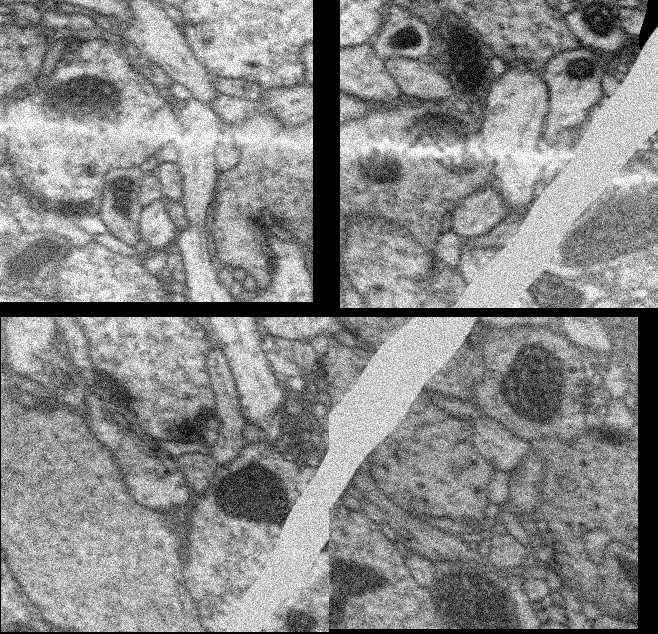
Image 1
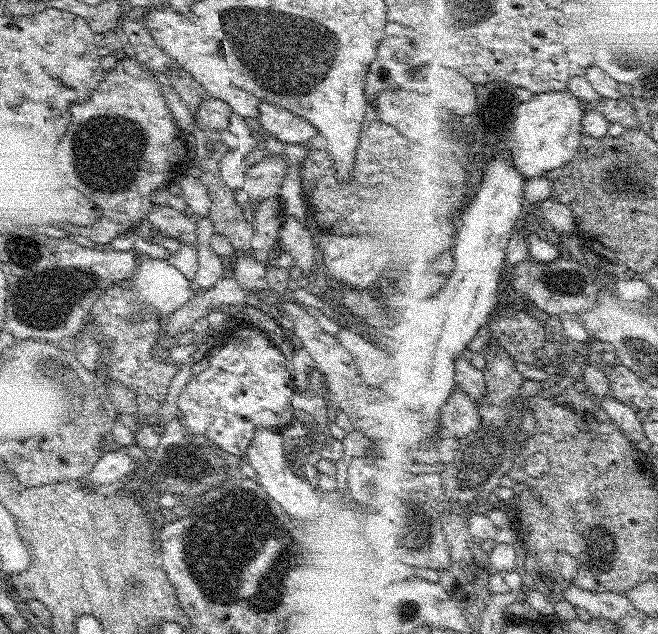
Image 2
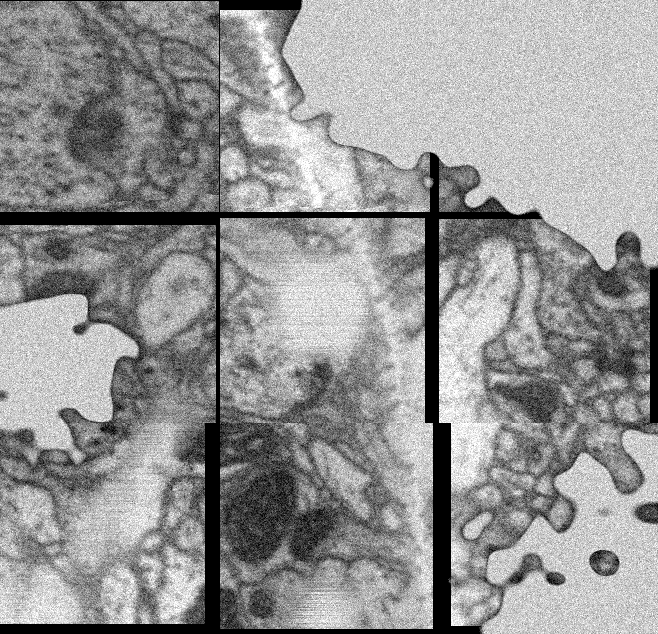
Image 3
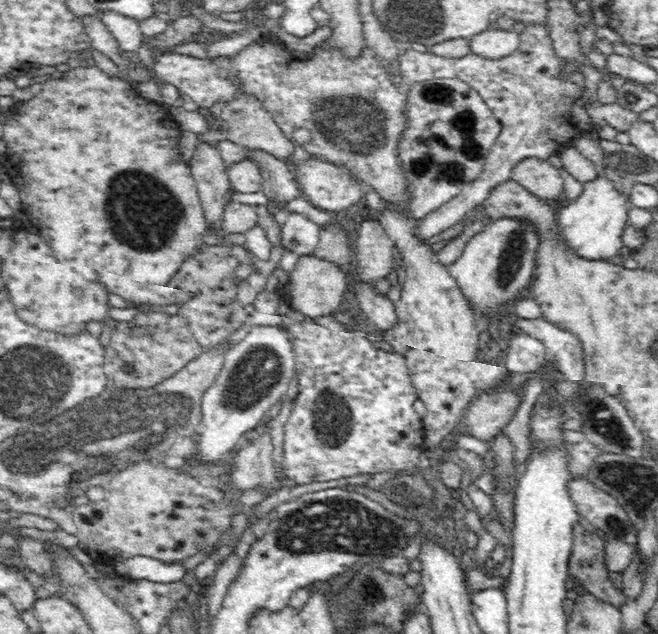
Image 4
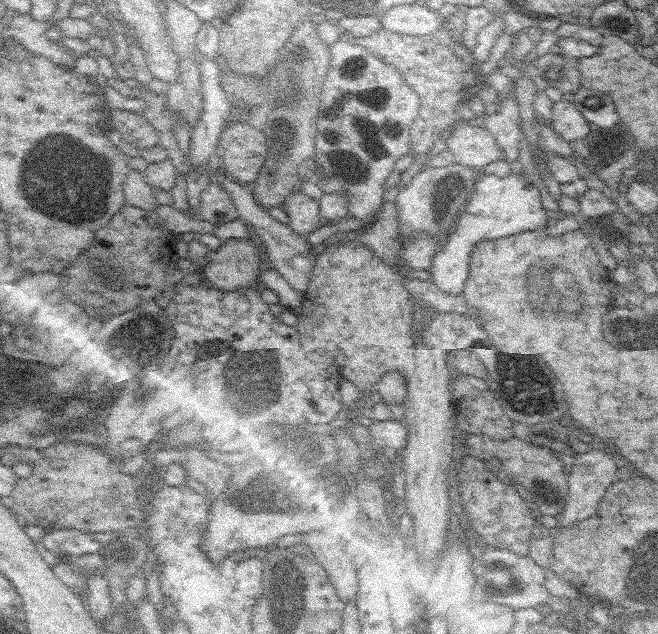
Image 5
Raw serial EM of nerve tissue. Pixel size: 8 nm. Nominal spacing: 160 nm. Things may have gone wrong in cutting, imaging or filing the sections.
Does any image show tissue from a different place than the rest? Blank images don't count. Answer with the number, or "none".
none

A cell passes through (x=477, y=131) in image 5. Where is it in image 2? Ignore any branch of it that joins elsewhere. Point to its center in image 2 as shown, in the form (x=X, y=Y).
(x=457, y=93)

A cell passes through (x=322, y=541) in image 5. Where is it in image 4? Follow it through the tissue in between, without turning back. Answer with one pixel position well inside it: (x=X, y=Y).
(x=418, y=633)

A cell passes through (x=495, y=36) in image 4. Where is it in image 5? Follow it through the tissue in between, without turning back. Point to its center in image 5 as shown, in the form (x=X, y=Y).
(x=415, y=19)

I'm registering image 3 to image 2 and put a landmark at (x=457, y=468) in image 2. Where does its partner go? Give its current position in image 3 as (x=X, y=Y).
(x=506, y=449)

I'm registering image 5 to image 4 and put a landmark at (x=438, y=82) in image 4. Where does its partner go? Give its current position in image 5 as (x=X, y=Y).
(x=361, y=46)

